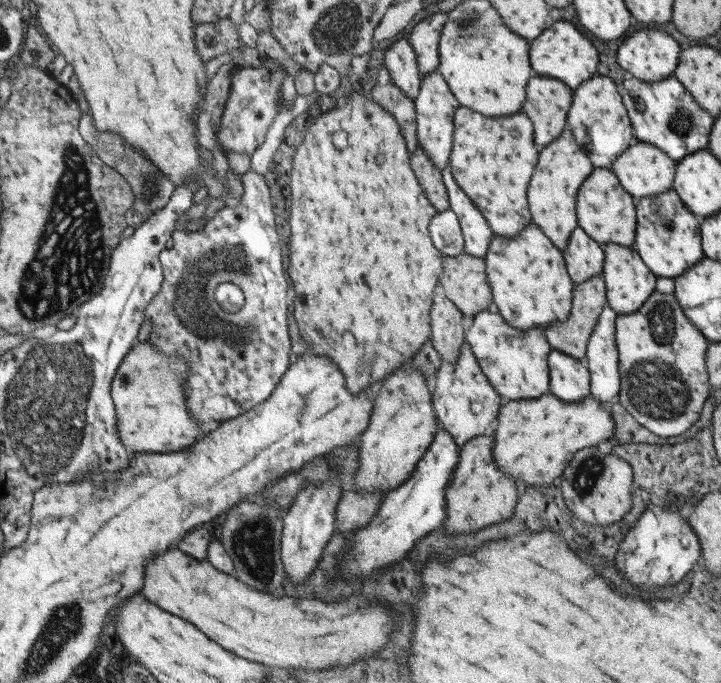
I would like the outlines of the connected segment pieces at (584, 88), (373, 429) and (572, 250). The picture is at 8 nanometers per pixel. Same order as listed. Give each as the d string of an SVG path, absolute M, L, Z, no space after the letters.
M592 76L573 89L566 128L584 148L596 168L611 169L612 163L635 141L632 125L617 83L608 76Z
M403 365L385 379L373 402L370 422L359 436L358 472L352 486L356 491L387 493L400 486L410 478L439 429L432 393L428 390L428 381L423 374Z
M580 227L572 231L568 245L562 254L567 273L574 284L584 282L588 277L603 272L605 254L602 245Z

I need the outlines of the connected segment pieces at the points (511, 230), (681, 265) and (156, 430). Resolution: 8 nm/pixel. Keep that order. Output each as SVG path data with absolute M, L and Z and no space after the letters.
M462 106L454 114L453 136L449 165L454 182L472 198L495 235L515 237L532 222L526 190L540 154L530 118L526 114L488 118Z
M670 188L636 200L637 227L632 248L658 277L675 278L704 257L700 238L702 218L695 215Z
M147 340L134 342L111 383L111 395L118 417L116 427L130 454L180 452L212 430L211 425L202 426L188 411L184 391L188 377L188 363L182 356L162 354Z

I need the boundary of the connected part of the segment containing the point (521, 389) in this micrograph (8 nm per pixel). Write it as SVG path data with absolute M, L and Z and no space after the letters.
M488 310L473 316L472 326L465 333L472 352L487 380L500 396L512 400L537 399L549 392L548 356L553 349L546 339L545 329L532 327L520 330L506 323L500 313Z

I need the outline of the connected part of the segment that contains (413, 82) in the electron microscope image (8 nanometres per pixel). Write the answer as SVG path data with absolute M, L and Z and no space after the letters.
M403 37L385 51L384 66L389 71L390 80L406 93L406 97L415 100L418 96L422 76L418 71L418 59L408 37Z

